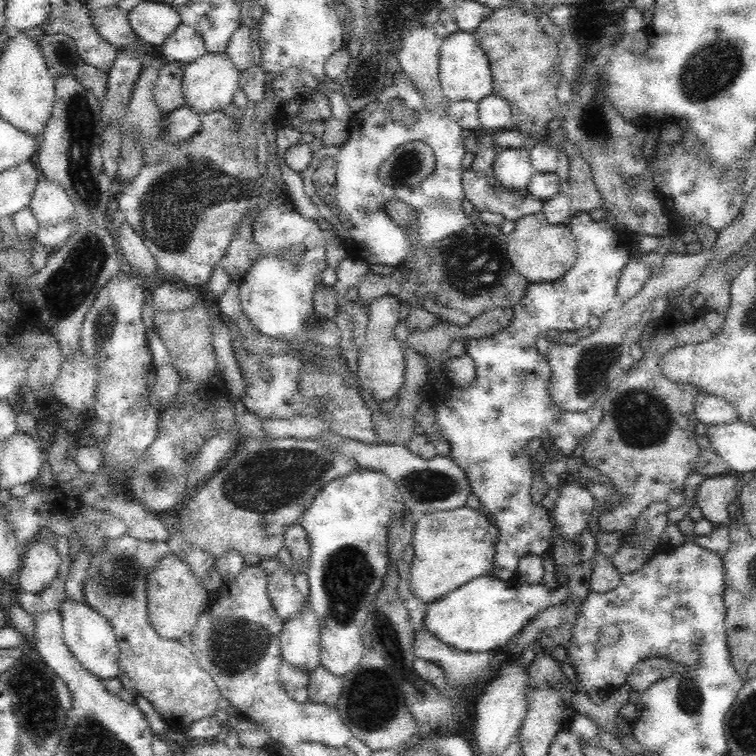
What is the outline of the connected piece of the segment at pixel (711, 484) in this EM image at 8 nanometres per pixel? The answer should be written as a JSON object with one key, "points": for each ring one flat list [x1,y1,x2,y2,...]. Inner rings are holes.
{"points":[[721,474,708,477,697,489,696,508,715,525,729,525,733,518,727,506,738,501,737,494,734,476]]}

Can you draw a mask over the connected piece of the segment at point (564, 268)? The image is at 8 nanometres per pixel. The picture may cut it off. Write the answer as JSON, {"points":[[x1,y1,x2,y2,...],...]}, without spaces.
{"points":[[543,212,527,214,516,221,516,228,508,235,507,256,514,270,531,283,551,282,573,268,577,244,567,224,550,224]]}

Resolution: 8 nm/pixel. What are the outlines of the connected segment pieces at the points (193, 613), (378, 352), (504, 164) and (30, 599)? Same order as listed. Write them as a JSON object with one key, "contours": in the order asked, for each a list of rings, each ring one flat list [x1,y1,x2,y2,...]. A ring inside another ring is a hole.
{"contours":[[[173,552,162,556,152,568,146,584,148,618,160,638,178,640,192,632,192,626,209,606,209,591,202,585,185,558]],[[389,295,379,297,369,305,365,340,358,349,358,383,356,385,366,397,371,396,378,403,396,397,405,382,404,358,406,355,400,346,400,340,394,335,401,305,396,297]],[[506,148,497,151,493,171,504,188,514,191,526,189,535,173,529,157,529,148]],[[70,558,62,561,57,577,44,590,30,592,19,587,18,592,14,592,13,597,18,601,20,608,34,615,34,618,39,612,45,610,59,611,66,596,64,586,68,578,68,566,70,566]]]}

